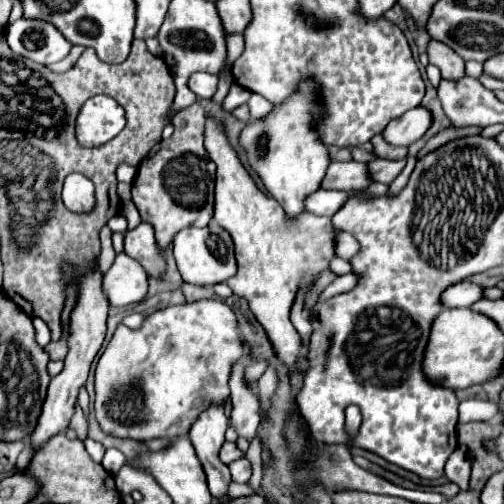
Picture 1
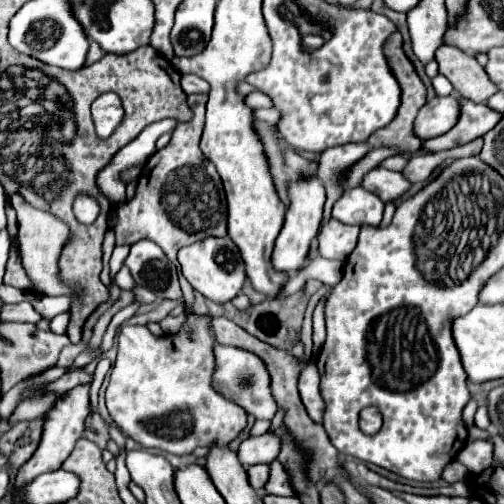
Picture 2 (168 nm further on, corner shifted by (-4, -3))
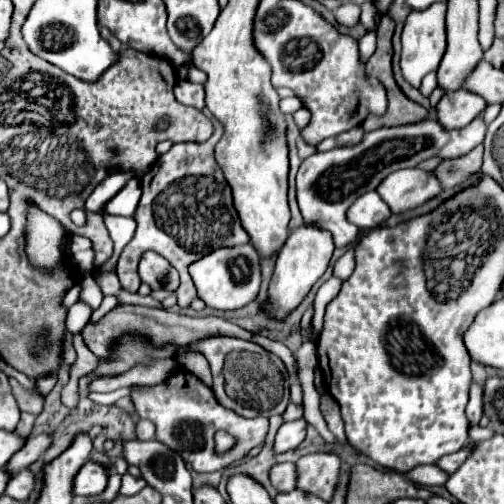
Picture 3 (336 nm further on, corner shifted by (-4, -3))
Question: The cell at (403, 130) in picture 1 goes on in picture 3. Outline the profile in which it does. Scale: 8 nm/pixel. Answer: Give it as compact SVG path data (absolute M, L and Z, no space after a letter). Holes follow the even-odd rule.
M456 90L442 96L436 106L436 118L446 128L464 128L480 116L486 106L488 102L482 96L468 90Z

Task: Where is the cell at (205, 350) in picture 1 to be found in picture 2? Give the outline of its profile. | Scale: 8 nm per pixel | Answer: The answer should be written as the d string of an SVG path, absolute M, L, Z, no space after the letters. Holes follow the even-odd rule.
M188 314L186 322L176 334L152 334L146 326L122 326L118 334L118 358L110 370L110 382L106 388L106 408L110 418L122 430L144 448L158 448L172 454L192 454L196 446L230 444L238 432L246 428L246 412L234 402L220 396L212 386L212 374L216 368L212 334L212 316Z

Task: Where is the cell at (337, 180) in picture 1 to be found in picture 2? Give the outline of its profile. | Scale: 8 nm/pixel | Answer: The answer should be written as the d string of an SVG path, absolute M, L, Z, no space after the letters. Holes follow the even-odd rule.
M374 168L362 178L360 186L376 194L384 202L388 202L388 200L400 198L408 190L410 182L400 172L392 172L386 168Z

